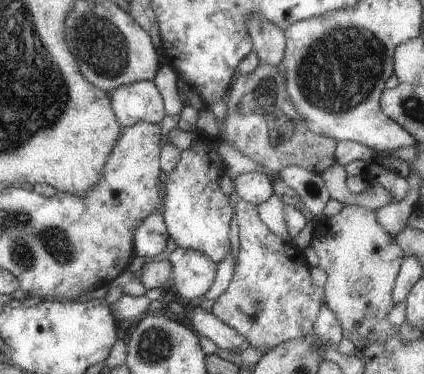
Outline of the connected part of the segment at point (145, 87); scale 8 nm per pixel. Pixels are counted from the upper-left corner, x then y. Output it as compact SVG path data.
M140 81L118 87L112 93L112 104L119 123L131 127L138 122L158 122L164 118L162 93L153 81Z

